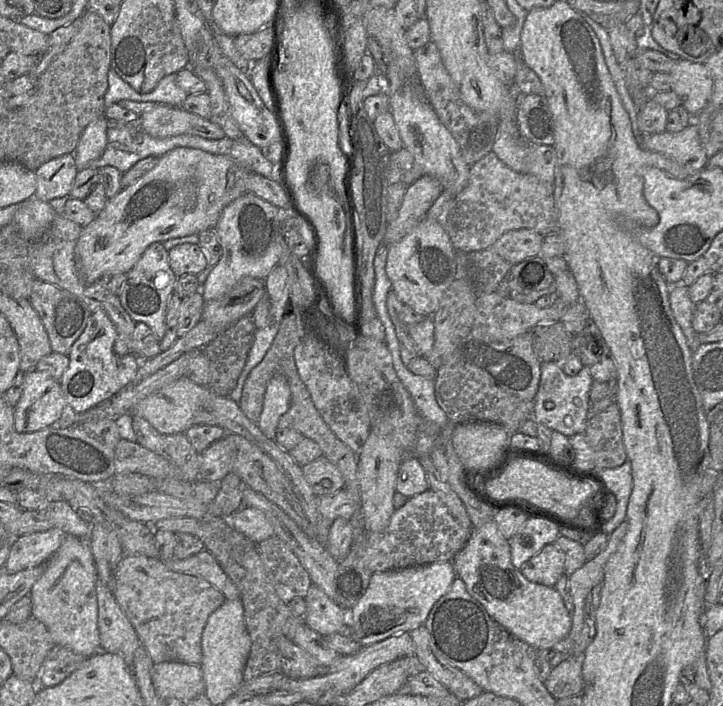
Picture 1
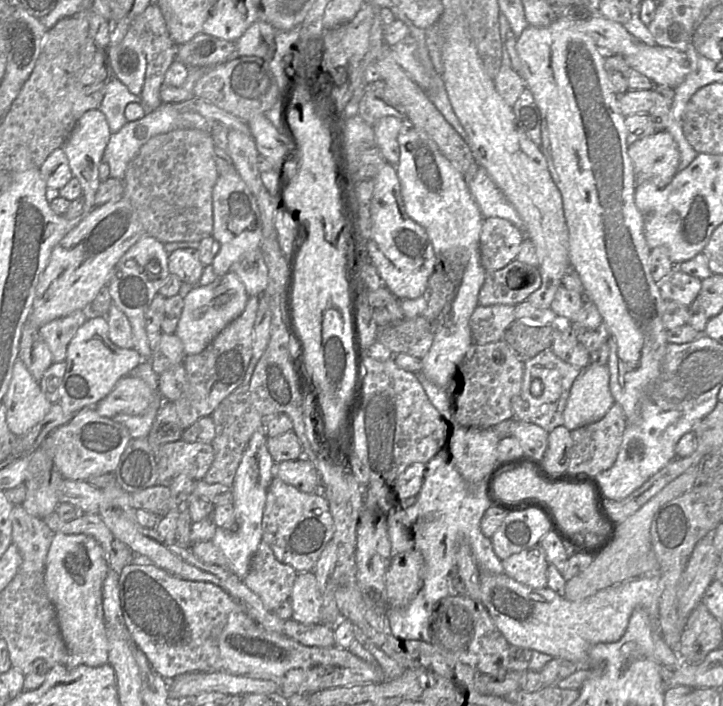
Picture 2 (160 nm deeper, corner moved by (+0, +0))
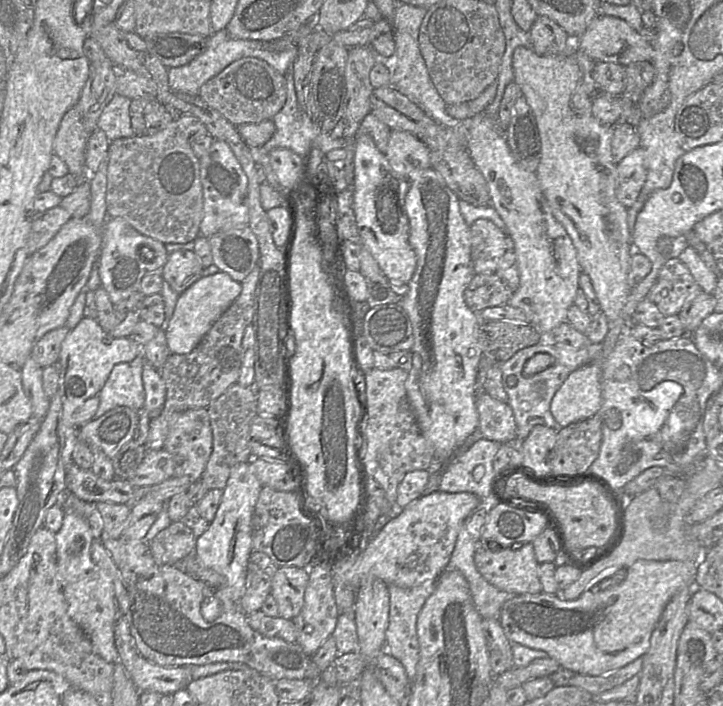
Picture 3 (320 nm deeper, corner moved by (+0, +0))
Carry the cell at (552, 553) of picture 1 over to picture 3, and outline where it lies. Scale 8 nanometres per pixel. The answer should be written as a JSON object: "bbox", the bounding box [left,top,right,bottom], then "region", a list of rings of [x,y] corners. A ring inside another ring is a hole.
{"bbox":[474,540,542,594],"region":[[[477,540],[474,563],[483,578],[496,588],[513,594],[538,594],[542,586],[538,575],[539,563],[532,543],[517,547],[493,549]]]}

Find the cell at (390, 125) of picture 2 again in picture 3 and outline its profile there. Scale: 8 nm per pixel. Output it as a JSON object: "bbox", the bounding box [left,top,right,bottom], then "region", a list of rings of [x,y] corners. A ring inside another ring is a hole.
{"bbox":[384,130,431,178],"region":[[[391,130],[384,155],[391,168],[399,176],[406,178],[415,169],[431,167],[430,149],[406,131]]]}

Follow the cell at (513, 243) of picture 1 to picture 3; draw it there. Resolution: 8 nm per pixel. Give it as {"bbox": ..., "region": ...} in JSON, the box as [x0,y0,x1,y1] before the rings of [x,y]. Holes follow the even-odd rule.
{"bbox":[469,219,507,274],"region":[[[478,219],[469,228],[475,274],[495,273],[501,257],[507,251],[506,234],[487,219]]]}

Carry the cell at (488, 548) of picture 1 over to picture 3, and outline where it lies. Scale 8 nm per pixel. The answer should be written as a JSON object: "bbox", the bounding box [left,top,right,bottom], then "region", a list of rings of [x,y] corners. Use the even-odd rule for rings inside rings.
{"bbox":[499,560,698,675],"region":[[[638,560],[627,568],[624,579],[609,589],[597,586],[586,590],[575,600],[564,600],[558,594],[519,594],[504,603],[499,622],[505,636],[535,650],[545,651],[562,669],[585,675],[605,675],[642,657],[669,601],[680,591],[693,589],[698,562]]]}

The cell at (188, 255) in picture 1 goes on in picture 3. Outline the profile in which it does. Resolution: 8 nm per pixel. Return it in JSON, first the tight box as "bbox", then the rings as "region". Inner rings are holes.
{"bbox":[160,250,203,294],"region":[[[178,250],[169,254],[160,274],[177,294],[181,294],[202,277],[203,269],[193,251]]]}

